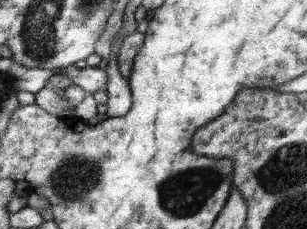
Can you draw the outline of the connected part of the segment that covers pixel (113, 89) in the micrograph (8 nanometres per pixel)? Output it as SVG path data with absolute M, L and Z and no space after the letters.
M113 55L109 58L108 69L105 71L108 73L108 82L105 88L108 97L106 114L109 117L121 117L133 105L129 79L120 74L117 57Z

